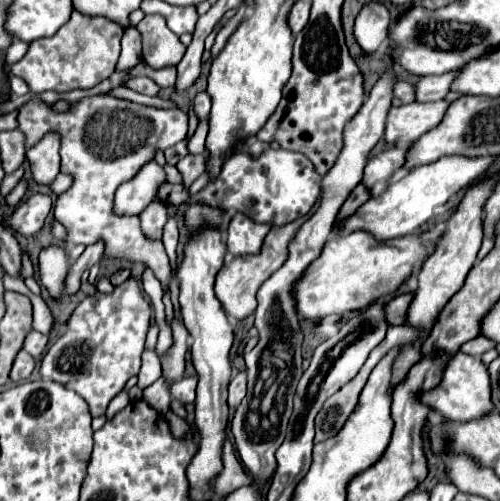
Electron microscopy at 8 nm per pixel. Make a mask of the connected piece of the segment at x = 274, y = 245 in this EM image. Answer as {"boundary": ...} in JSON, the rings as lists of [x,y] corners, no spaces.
{"boundary":[[[321,196],[317,198],[315,206],[311,208],[311,212],[307,216],[301,216],[299,220],[293,220],[285,226],[273,226],[271,232],[267,234],[261,250],[257,254],[245,254],[245,256],[237,256],[231,264],[225,264],[219,274],[217,274],[217,282],[215,282],[215,292],[217,292],[217,298],[223,302],[223,308],[227,314],[243,320],[245,316],[249,316],[255,308],[257,308],[257,290],[261,288],[261,284],[267,280],[267,276],[271,276],[275,270],[279,270],[285,260],[287,260],[287,246],[289,242],[295,238],[295,234],[299,232],[299,228],[319,210],[321,206]]]}

